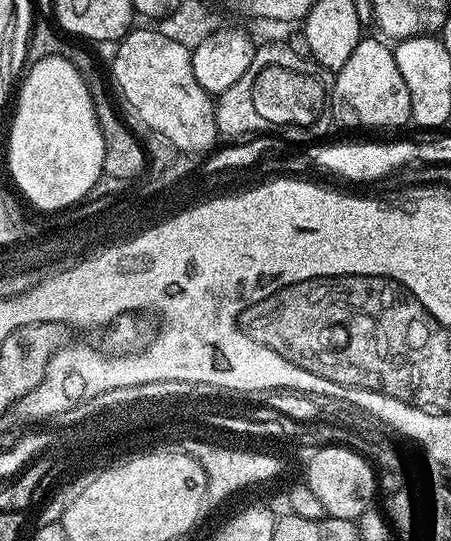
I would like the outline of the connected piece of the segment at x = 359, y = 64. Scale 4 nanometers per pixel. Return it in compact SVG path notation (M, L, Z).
M360 39L358 46L354 46L354 54L346 58L346 66L335 73L333 80L336 81L331 81L330 116L344 128L400 128L411 121L410 90L406 90L406 82L402 82L395 51L387 48L383 39L380 40Z

